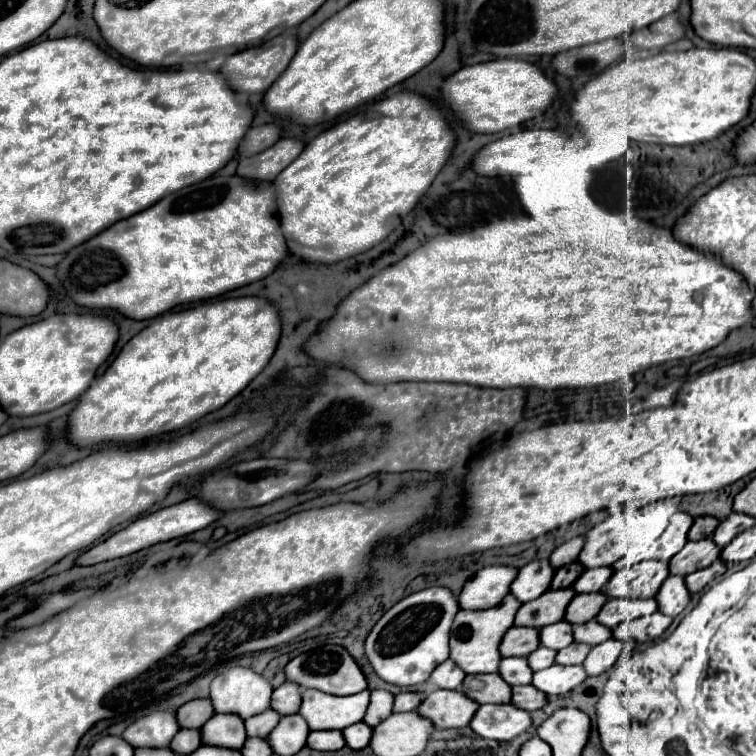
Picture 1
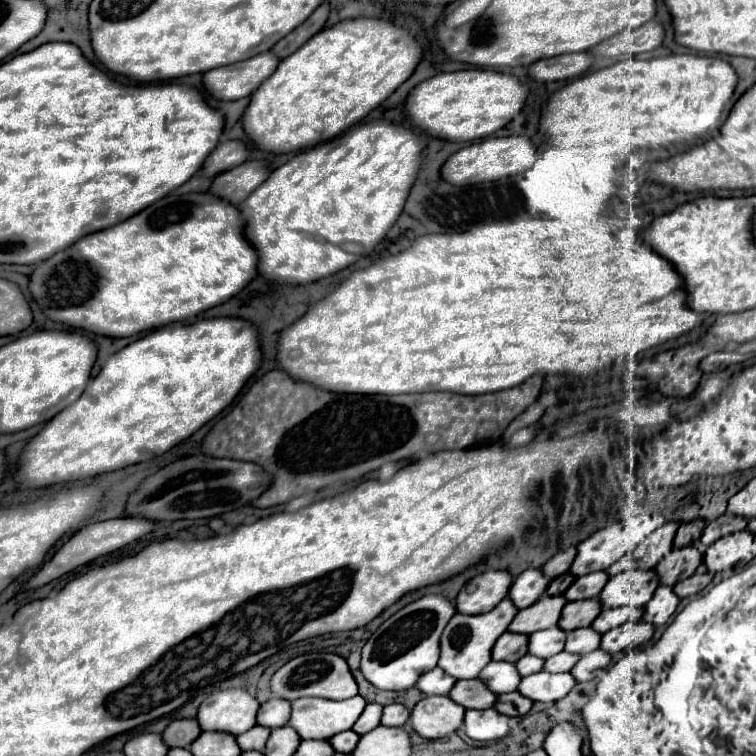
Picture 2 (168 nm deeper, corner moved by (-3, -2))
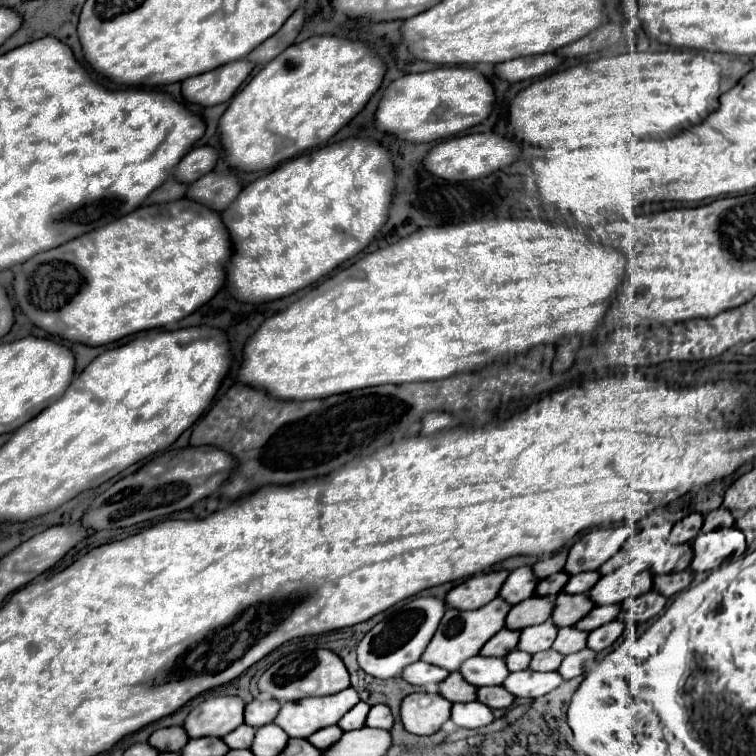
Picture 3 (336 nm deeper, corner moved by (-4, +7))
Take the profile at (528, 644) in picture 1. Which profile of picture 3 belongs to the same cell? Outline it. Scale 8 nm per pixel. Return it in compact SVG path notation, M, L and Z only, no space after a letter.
M503 628L479 650L479 654L481 656L499 656L499 658L503 658L505 654L509 654L517 646L517 642L519 642L519 632L515 632L515 630L511 632L507 628Z

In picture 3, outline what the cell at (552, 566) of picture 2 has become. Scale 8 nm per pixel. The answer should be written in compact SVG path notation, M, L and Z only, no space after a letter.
M561 550L561 552L553 554L551 558L539 560L539 562L533 566L535 576L537 576L539 580L543 580L543 578L547 578L547 576L551 576L551 574L561 572L563 566L565 566L565 558L567 558L567 550Z

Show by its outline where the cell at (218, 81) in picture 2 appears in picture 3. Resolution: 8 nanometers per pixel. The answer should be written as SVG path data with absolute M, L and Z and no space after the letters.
M237 60L217 70L209 70L205 74L187 78L181 84L181 94L187 102L193 104L199 102L201 106L215 106L227 102L237 92L237 88L245 82L253 66L255 64L247 60Z

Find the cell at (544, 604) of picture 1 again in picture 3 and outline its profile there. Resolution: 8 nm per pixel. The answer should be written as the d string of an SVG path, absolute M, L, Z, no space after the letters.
M531 596L525 602L515 604L509 610L509 614L505 618L505 628L509 628L509 630L523 630L527 626L541 624L541 622L549 620L551 610L553 610L553 604L551 604L549 596L545 596L545 598Z

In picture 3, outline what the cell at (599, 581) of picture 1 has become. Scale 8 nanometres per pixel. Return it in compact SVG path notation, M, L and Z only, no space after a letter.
M581 572L581 574L575 574L569 578L569 582L565 584L565 592L567 594L587 594L595 582L601 578L599 572Z

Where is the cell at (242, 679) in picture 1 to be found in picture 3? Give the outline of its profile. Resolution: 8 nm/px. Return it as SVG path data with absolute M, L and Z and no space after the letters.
M209 696L195 706L183 722L189 738L223 738L243 724L245 702L237 696Z

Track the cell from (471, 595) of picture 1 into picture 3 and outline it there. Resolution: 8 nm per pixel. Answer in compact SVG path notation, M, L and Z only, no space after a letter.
M499 570L499 572L471 576L465 582L457 584L445 596L445 604L449 608L457 608L457 610L477 610L477 608L485 606L485 602L491 602L497 596L507 574L509 574L507 570Z

